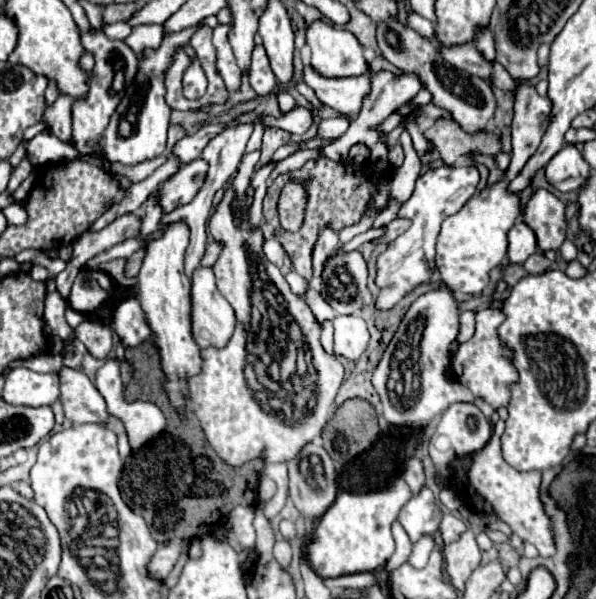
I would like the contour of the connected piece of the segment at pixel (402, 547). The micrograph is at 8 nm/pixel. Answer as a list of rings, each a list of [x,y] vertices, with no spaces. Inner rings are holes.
[[[399,522],[393,524],[393,536],[395,536],[396,549],[393,558],[384,567],[384,569],[389,571],[394,570],[397,566],[401,566],[412,552],[412,543]]]

